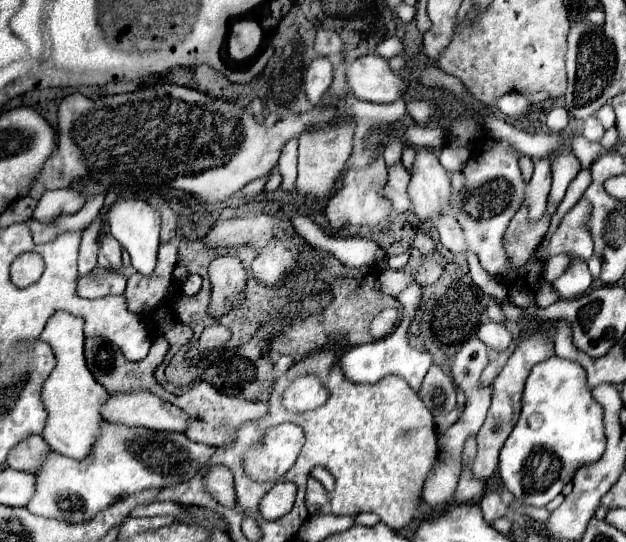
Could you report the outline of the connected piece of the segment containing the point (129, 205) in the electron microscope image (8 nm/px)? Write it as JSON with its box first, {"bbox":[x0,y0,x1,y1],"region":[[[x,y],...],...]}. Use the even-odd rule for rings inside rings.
{"bbox":[106,198,160,276],"region":[[[130,198],[130,200],[118,200],[106,214],[106,222],[110,226],[110,234],[120,242],[122,248],[128,250],[132,268],[140,274],[148,276],[156,268],[156,256],[158,256],[158,232],[160,232],[160,214],[144,200]]]}

